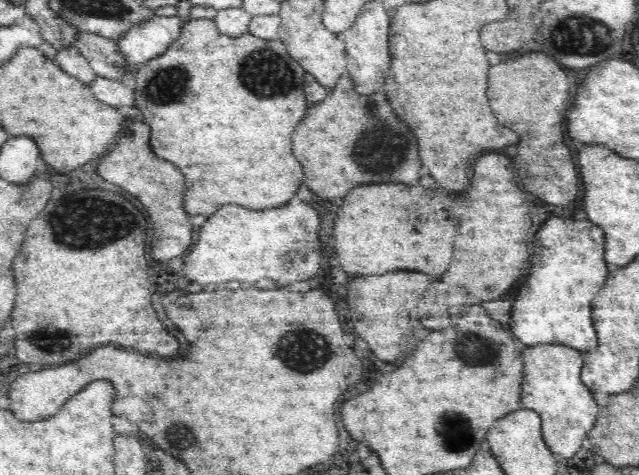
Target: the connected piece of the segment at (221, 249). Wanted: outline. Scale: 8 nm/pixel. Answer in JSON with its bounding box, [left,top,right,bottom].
[182,201,321,292]

